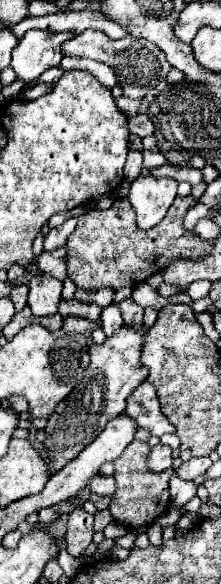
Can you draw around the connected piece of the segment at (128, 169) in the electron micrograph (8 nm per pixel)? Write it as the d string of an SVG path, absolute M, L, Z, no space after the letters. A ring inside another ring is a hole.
M129 150L124 166L124 176L131 181L141 175L143 169L143 155L140 151Z

